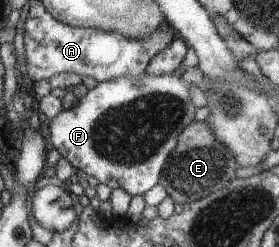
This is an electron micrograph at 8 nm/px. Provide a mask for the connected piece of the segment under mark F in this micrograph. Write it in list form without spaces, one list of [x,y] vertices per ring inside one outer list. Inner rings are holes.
[[[146,72],[120,76],[98,82],[73,109],[62,111],[51,119],[51,147],[73,166],[77,175],[93,176],[96,182],[109,186],[111,190],[122,188],[132,197],[142,196],[162,181],[164,169],[175,153],[180,137],[195,121],[196,109],[191,98],[191,87],[178,72],[158,76]]]

